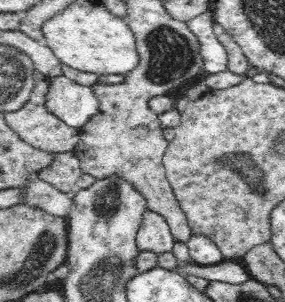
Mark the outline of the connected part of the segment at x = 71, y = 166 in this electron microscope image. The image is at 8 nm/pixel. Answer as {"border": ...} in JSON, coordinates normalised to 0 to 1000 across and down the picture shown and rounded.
{"border":[[[260,503],[193,507],[179,543],[133,570],[137,596],[154,596],[214,636],[260,636],[288,563]]]}

